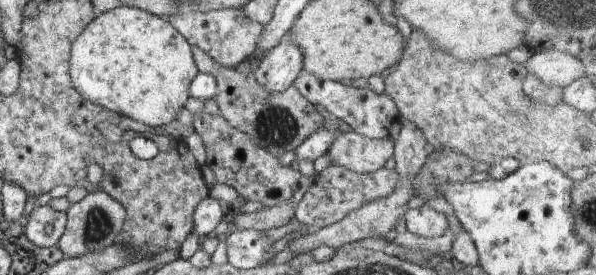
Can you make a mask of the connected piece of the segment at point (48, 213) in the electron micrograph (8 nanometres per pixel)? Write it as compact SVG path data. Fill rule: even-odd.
M50 205L34 207L23 226L26 238L39 247L53 247L64 232L67 213Z

